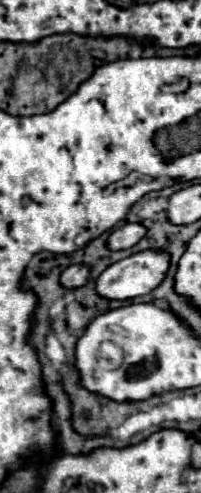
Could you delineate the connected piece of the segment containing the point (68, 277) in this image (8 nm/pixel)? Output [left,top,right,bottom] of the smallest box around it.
[60,264,88,290]

